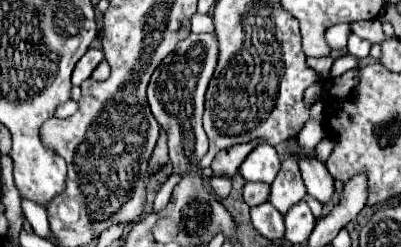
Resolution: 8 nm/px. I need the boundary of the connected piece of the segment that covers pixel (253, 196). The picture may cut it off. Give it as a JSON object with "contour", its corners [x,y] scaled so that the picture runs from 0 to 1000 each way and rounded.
{"contour":[[[613,737],[603,761],[603,802],[618,834],[643,834],[673,794],[673,745],[663,737]]]}

